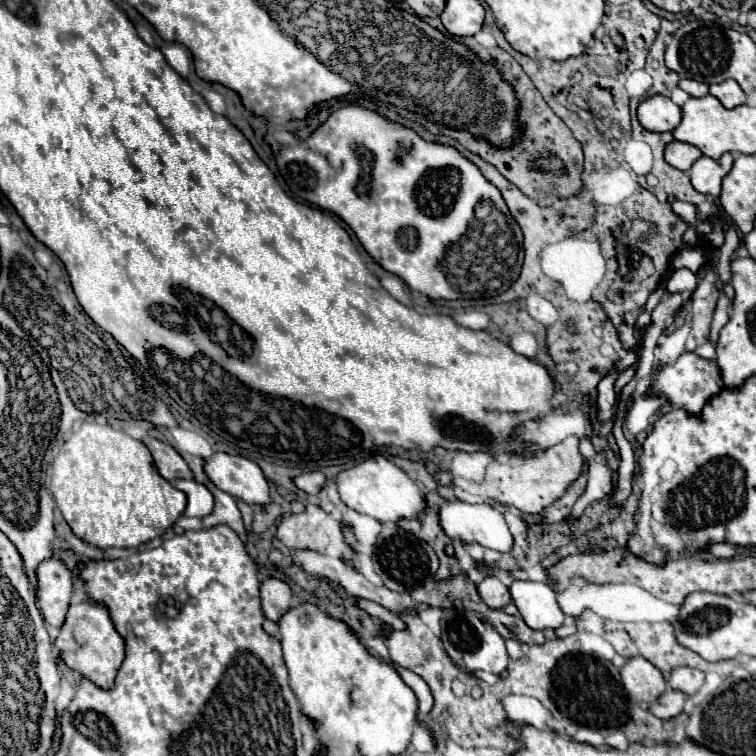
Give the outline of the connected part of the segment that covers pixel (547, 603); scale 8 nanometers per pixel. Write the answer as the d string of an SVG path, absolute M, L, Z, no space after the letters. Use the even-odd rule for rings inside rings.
M515 580L511 584L511 596L513 596L513 604L521 612L529 628L555 630L563 624L565 614L561 612L555 598L555 590L551 590L549 584L531 582L531 580Z

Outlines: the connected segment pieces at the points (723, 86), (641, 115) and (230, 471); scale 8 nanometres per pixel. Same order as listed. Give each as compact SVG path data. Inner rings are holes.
M725 80L721 84L711 84L711 94L719 98L725 108L737 108L745 104L745 92L735 80Z
M667 96L645 98L637 108L637 118L645 130L651 132L671 132L681 120L681 108L673 104Z
M215 452L205 460L207 478L223 492L247 502L247 504L269 504L269 484L261 468L243 458L225 452Z

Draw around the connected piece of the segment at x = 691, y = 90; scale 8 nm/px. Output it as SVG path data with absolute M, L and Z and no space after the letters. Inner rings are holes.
M681 80L679 82L679 88L683 88L689 96L705 96L709 94L709 86L703 84L703 82L697 82L697 80Z

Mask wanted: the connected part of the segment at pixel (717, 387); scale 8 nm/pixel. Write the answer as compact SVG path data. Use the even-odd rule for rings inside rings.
M683 352L671 366L663 366L659 370L655 370L653 378L651 378L651 386L649 386L649 396L659 396L665 398L671 406L683 408L685 412L693 414L693 416L701 416L703 406L717 396L723 390L723 378L721 378L721 370L717 366L715 360L703 360L699 354L695 352Z

